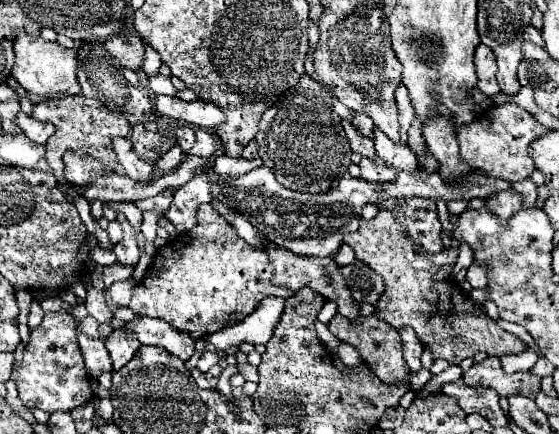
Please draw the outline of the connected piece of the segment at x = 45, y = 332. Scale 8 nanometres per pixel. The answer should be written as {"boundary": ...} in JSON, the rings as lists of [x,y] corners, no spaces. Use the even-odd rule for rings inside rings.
{"boundary":[[[45,313],[43,323],[31,331],[31,341],[25,345],[23,349],[23,359],[17,367],[17,391],[19,397],[23,401],[25,407],[37,407],[43,409],[47,413],[55,413],[55,411],[71,411],[87,401],[91,401],[93,393],[91,393],[91,381],[89,375],[85,371],[85,361],[81,355],[81,347],[77,341],[77,323],[69,313]]]}

